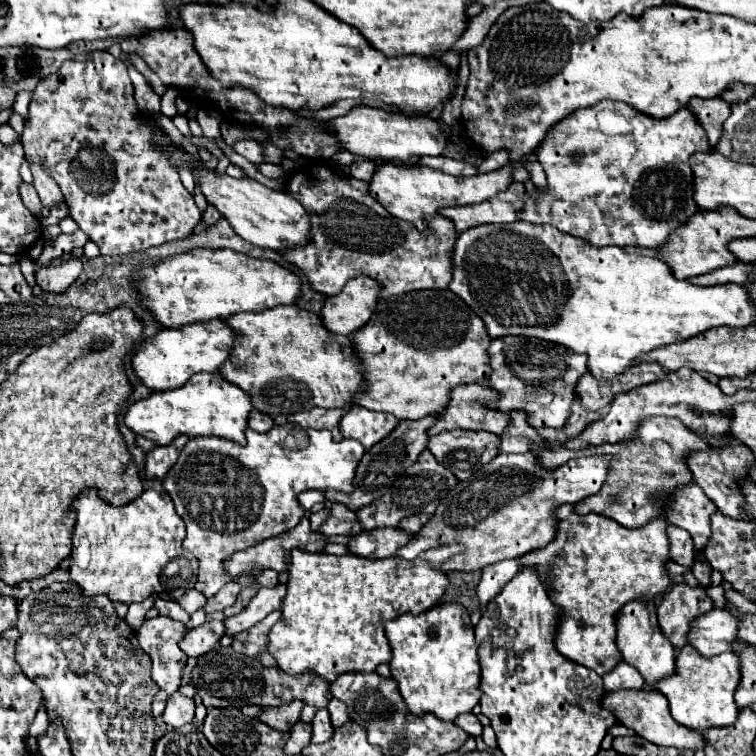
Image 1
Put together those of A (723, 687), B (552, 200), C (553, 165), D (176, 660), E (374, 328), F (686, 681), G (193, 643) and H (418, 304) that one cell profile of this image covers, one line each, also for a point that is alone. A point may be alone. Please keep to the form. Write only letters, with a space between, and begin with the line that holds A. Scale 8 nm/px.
A F
B C
D
E H
G

